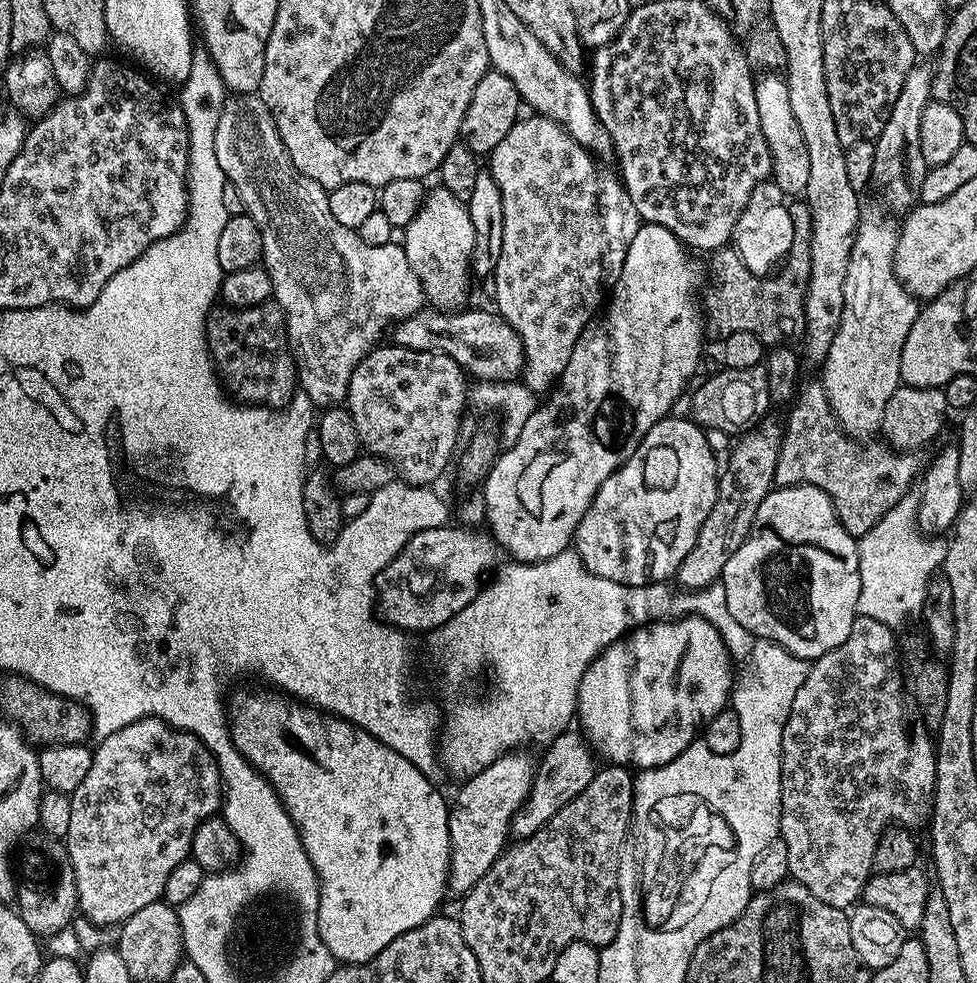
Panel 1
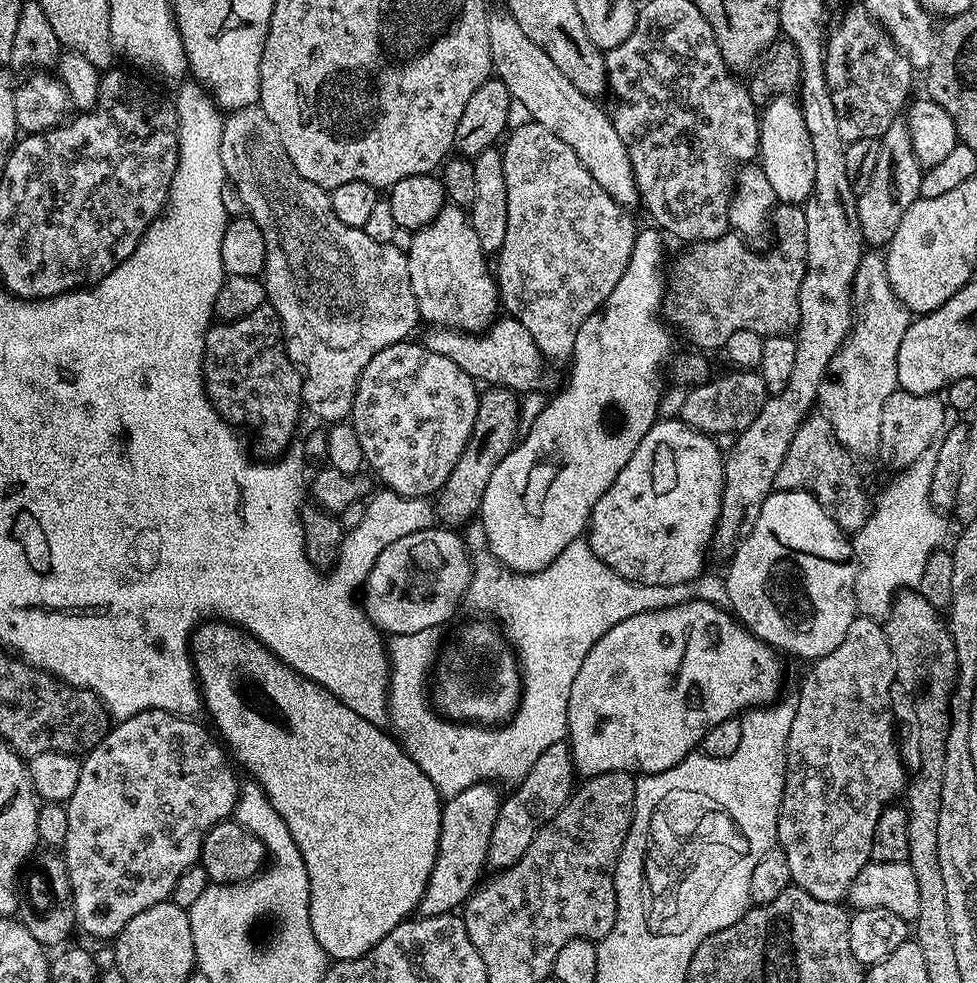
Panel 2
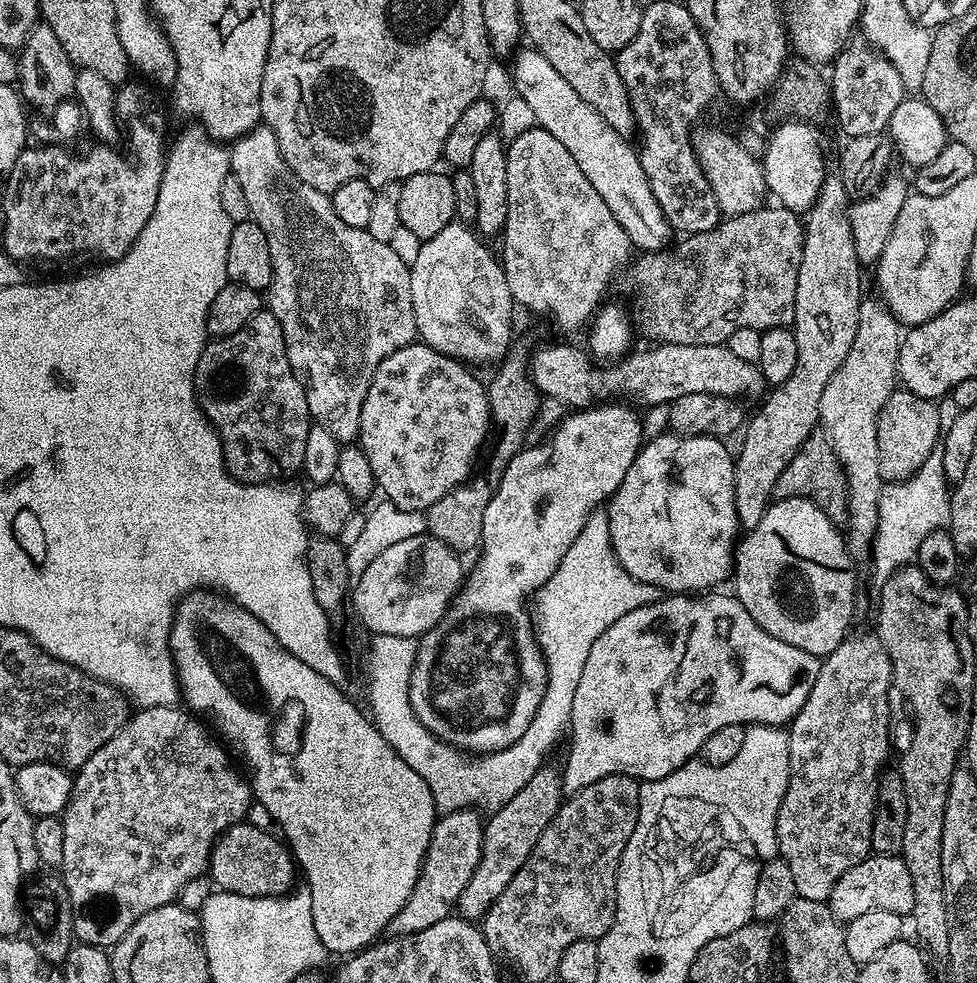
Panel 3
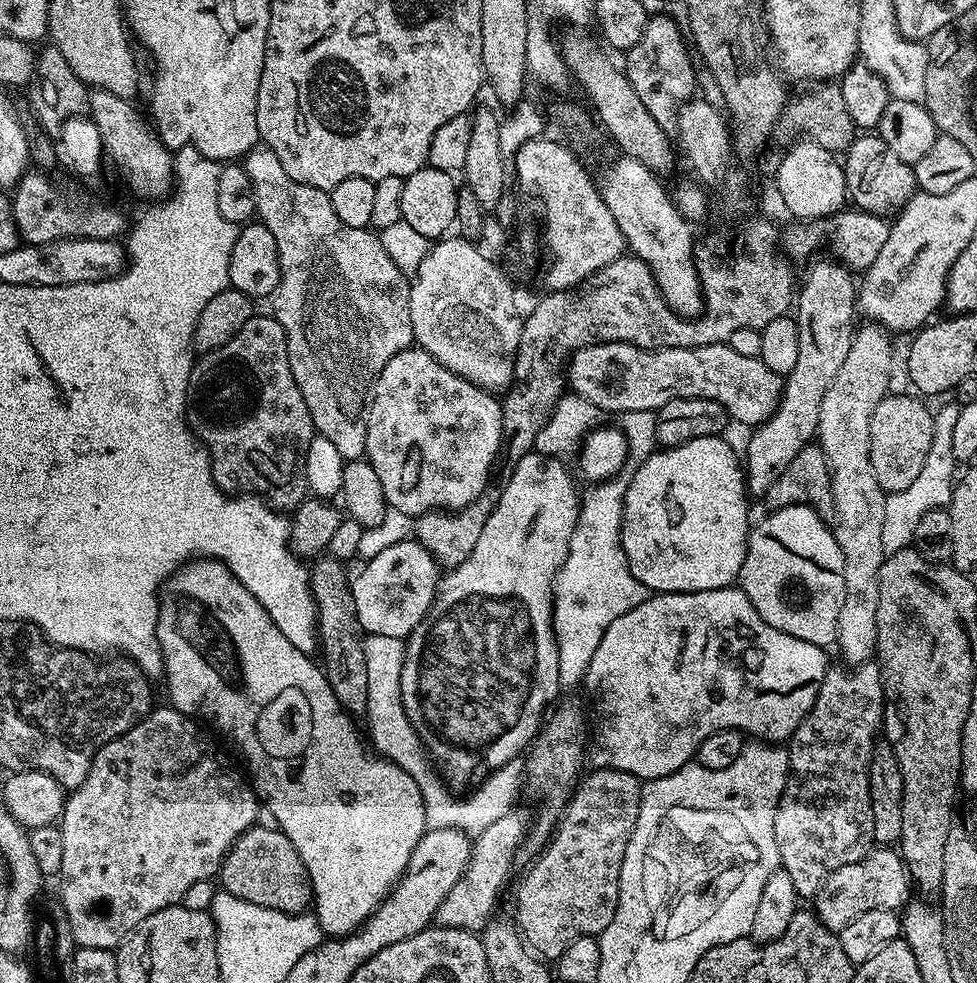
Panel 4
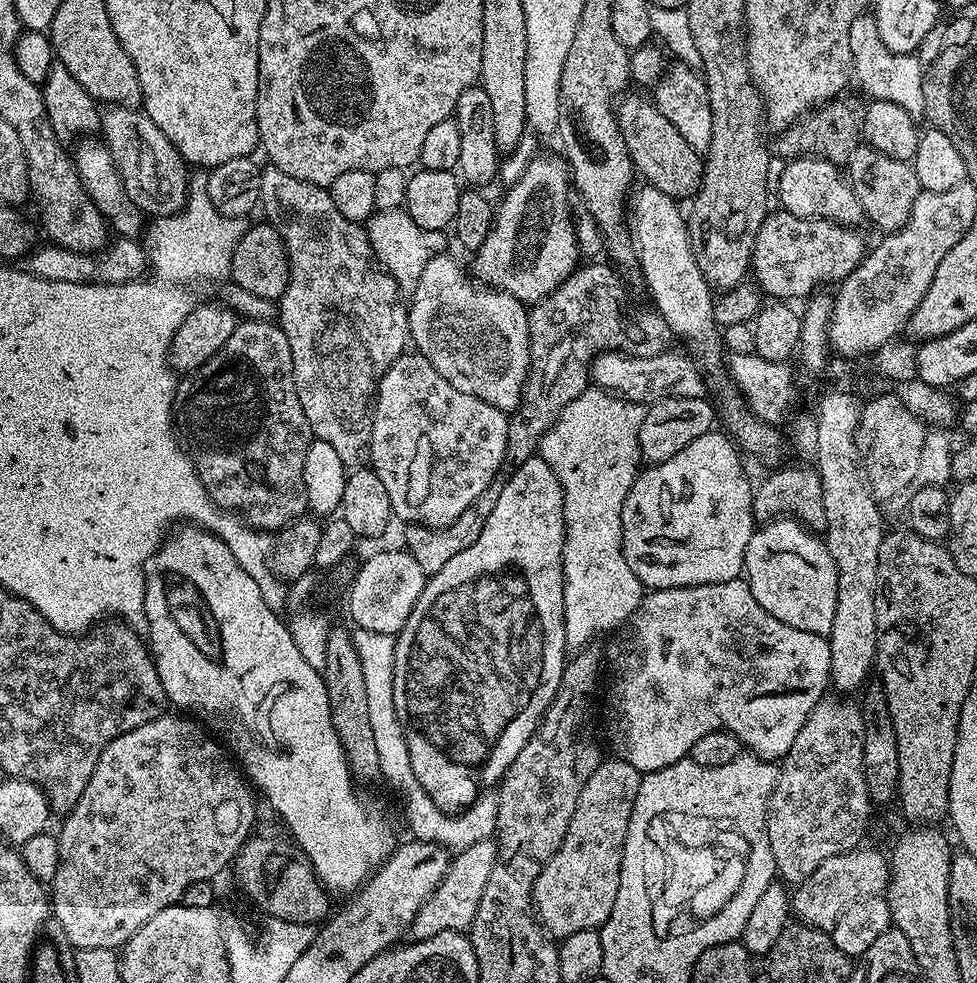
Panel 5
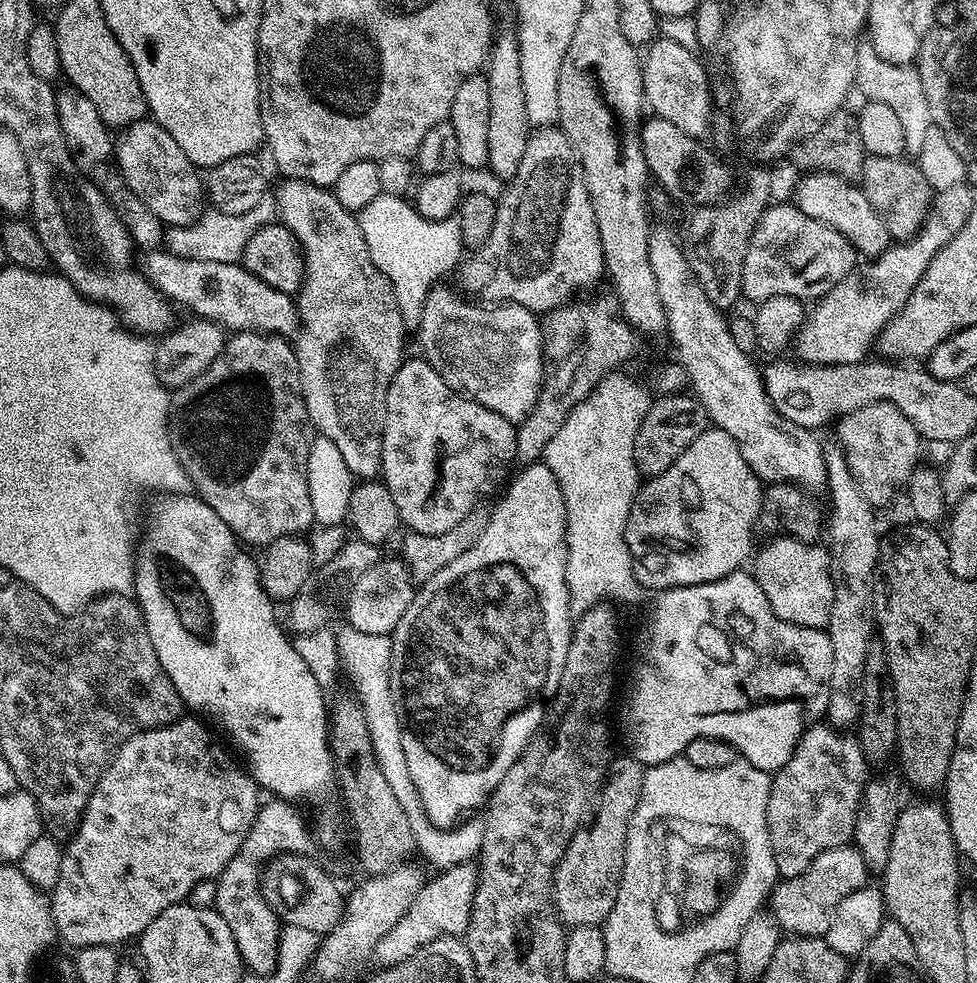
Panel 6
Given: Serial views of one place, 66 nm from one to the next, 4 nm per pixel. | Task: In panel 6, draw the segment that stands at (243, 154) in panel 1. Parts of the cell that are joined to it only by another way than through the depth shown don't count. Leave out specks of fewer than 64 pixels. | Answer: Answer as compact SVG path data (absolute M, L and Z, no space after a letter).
M285 179L283 183L284 185L277 190L276 196L274 195L278 220L279 223L286 225L294 234L294 238L300 244L300 250L304 254L304 280L300 284L298 295L295 297L298 331L294 336L302 398L306 402L306 410L308 411L308 417L313 429L319 435L326 437L330 442L334 442L334 446L338 446L338 450L342 454L342 462L346 462L346 466L353 477L359 478L361 481L375 480L380 476L382 434L384 433L384 419L386 418L386 394L388 393L388 387L392 381L393 374L396 373L397 368L400 367L406 356L406 353L404 353L404 331L406 331L406 325L400 313L398 298L396 297L396 292L392 289L392 284L380 273L378 266L374 266L374 262L370 258L370 250L366 246L366 238L362 238L359 219L353 213L348 212L346 206L342 206L342 202L338 202L335 191L328 188L319 188L318 185L311 184L305 180Z

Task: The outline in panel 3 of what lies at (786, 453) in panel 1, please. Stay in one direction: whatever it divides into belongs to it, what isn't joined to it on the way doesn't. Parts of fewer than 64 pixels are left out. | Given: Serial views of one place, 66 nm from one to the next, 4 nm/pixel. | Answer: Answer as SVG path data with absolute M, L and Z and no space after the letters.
M817 430L802 442L798 454L790 458L790 466L782 470L778 482L774 482L773 497L776 500L789 500L790 498L802 498L812 500L830 518L830 522L837 526L848 523L848 483L844 477L844 467L834 454L832 444L823 431Z

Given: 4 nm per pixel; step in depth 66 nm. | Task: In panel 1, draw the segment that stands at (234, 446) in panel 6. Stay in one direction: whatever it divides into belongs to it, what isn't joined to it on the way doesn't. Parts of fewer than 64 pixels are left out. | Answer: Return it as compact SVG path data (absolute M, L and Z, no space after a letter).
M275 302L249 308L213 307L204 321L204 331L208 338L208 355L212 357L225 393L231 394L237 401L273 410L283 409L292 399L298 388L296 362L292 359L292 349L288 346L288 327L284 312Z

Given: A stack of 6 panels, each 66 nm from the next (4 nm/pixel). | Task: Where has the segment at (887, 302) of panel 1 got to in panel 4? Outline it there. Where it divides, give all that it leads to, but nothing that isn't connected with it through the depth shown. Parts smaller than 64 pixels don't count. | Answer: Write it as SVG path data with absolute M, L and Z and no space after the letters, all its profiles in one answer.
M864 322L855 329L850 346L850 354L846 354L846 362L842 362L838 374L834 374L834 382L830 382L830 390L826 390L826 398L822 398L822 414L818 414L818 447L823 450L828 459L828 465L832 471L832 489L834 490L834 510L836 518L834 521L834 531L836 541L844 555L844 573L846 574L846 598L842 598L842 614L838 614L838 634L836 635L835 647L840 648L840 656L845 665L855 666L858 664L869 663L872 657L876 656L876 635L878 634L878 586L880 585L880 567L884 565L885 550L882 546L882 522L886 522L886 506L884 505L885 490L874 478L874 466L870 466L870 414L874 414L874 406L882 402L882 398L889 395L890 388L888 383L892 380L892 340L888 329L880 324Z

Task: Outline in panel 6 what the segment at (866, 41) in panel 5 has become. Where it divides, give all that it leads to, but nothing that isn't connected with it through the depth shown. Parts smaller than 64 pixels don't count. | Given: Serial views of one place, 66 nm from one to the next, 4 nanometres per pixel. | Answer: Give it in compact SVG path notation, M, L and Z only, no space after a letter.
M870 42L861 43L858 50L858 70L855 87L860 88L864 100L882 102L891 106L902 125L902 135L906 138L905 153L909 157L919 157L926 133L934 127L930 118L930 106L926 106L926 94L922 90L922 78L912 64L895 64L886 62L882 54Z

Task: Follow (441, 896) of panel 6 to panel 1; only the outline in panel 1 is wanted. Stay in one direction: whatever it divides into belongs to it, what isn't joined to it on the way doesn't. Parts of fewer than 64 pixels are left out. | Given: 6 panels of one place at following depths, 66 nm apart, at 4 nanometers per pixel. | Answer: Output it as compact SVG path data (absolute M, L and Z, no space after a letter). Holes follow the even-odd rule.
M565 730L559 736L555 736L543 749L544 757L539 757L536 765L536 773L532 779L532 789L524 804L514 814L512 819L511 835L516 838L533 836L566 802L578 798L586 786L596 777L598 771L597 753L592 751L591 744L584 739L583 735L576 730ZM573 731L573 732L572 732Z

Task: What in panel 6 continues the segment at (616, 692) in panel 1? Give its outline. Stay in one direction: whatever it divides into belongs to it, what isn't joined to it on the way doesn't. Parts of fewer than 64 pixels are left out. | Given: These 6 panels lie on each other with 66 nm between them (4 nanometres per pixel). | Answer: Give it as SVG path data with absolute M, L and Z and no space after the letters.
M737 570L729 576L715 580L709 584L695 584L687 588L666 588L652 604L652 621L648 624L648 637L644 640L644 649L640 652L640 661L632 672L632 689L628 692L628 748L638 763L645 766L661 764L667 760L675 760L694 742L696 736L718 738L730 742L758 770L774 774L785 760L794 754L794 746L798 746L800 735L811 724L817 723L827 713L830 702L830 666L834 666L834 650L830 650L830 638L823 628L807 628L786 622L774 614L770 602L766 602L766 594L762 594L762 586L758 586L755 575L751 571Z

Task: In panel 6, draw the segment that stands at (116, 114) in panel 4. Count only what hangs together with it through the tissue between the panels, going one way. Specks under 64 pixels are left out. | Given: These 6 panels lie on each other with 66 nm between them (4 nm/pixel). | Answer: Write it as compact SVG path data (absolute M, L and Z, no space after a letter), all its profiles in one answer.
M141 118L119 133L114 144L114 164L120 167L119 179L124 187L134 190L165 226L181 228L193 224L205 211L206 184L201 173L182 154L182 146L155 120Z

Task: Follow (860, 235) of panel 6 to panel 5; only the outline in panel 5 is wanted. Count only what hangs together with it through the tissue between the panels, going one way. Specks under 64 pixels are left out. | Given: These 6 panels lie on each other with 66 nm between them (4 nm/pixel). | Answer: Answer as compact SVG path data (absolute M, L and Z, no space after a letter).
M801 156L798 160L789 160L783 165L784 173L780 176L780 204L783 211L795 216L811 216L817 220L833 220L835 224L849 226L859 225L859 220L865 219L862 204L855 196L855 191L846 179L845 173L837 165L831 164L821 156Z

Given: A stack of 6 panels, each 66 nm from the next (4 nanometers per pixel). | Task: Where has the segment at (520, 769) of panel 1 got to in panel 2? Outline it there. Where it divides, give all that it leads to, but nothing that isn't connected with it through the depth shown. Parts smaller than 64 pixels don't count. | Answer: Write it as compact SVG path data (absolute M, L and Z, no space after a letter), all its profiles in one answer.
M485 782L470 786L470 790L462 790L457 796L447 797L440 814L438 854L430 882L420 900L420 916L455 913L481 883L480 875L486 872L488 863L490 834L494 834L494 822L498 822L502 803L502 796L496 793L496 788L495 783Z

